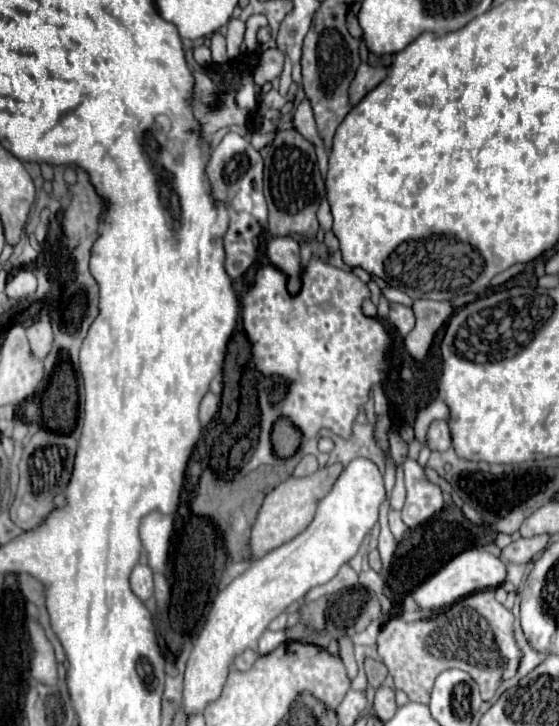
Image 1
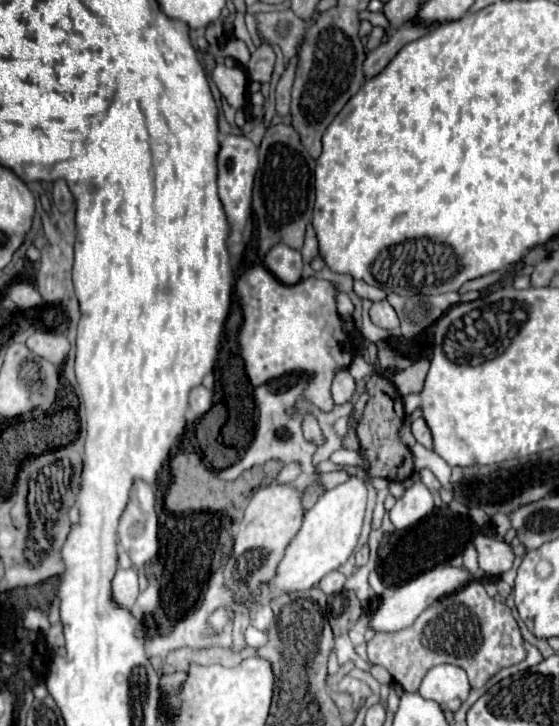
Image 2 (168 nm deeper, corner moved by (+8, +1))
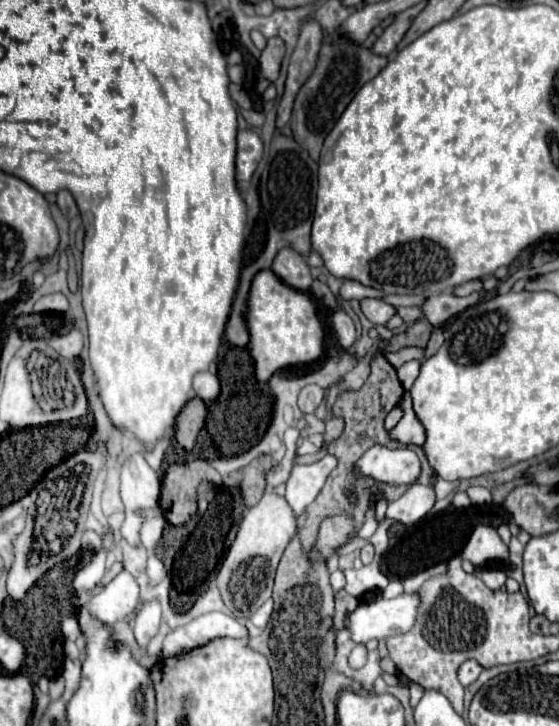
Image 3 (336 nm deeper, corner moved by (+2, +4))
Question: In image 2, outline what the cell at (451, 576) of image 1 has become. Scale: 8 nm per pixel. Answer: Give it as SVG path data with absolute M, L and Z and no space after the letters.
M438 566L438 568L434 568L434 570L426 572L426 574L410 580L408 584L394 588L388 596L384 594L382 600L380 600L380 606L376 608L376 612L368 616L368 628L374 630L374 632L398 632L402 628L408 628L410 624L414 624L418 614L422 614L432 602L436 602L438 598L462 588L470 580L474 580L474 576L470 576L464 568Z

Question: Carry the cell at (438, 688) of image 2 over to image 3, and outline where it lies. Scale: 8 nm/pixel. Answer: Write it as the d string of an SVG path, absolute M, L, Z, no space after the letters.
M470 659L470 661L466 661L466 663L460 665L460 669L458 669L458 681L460 681L464 687L468 687L468 685L472 685L472 683L478 679L480 671L482 671L480 665Z

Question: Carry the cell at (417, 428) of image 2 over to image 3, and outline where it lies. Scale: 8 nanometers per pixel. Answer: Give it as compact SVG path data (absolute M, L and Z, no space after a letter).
M404 395L400 407L404 409L404 417L400 419L400 423L390 431L392 439L400 441L400 443L406 443L406 445L424 445L426 441L426 429L424 425L420 423L420 419L416 417L416 413L412 411L412 403L410 399Z

